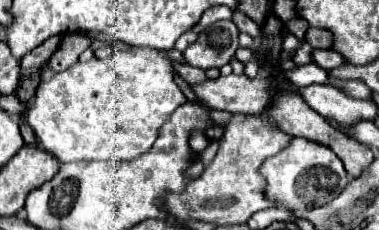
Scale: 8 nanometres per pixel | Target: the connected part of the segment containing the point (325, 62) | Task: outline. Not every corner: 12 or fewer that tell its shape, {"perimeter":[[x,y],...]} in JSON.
{"perimeter":[[314,50],[312,62],[324,70],[344,64],[334,50]]}

